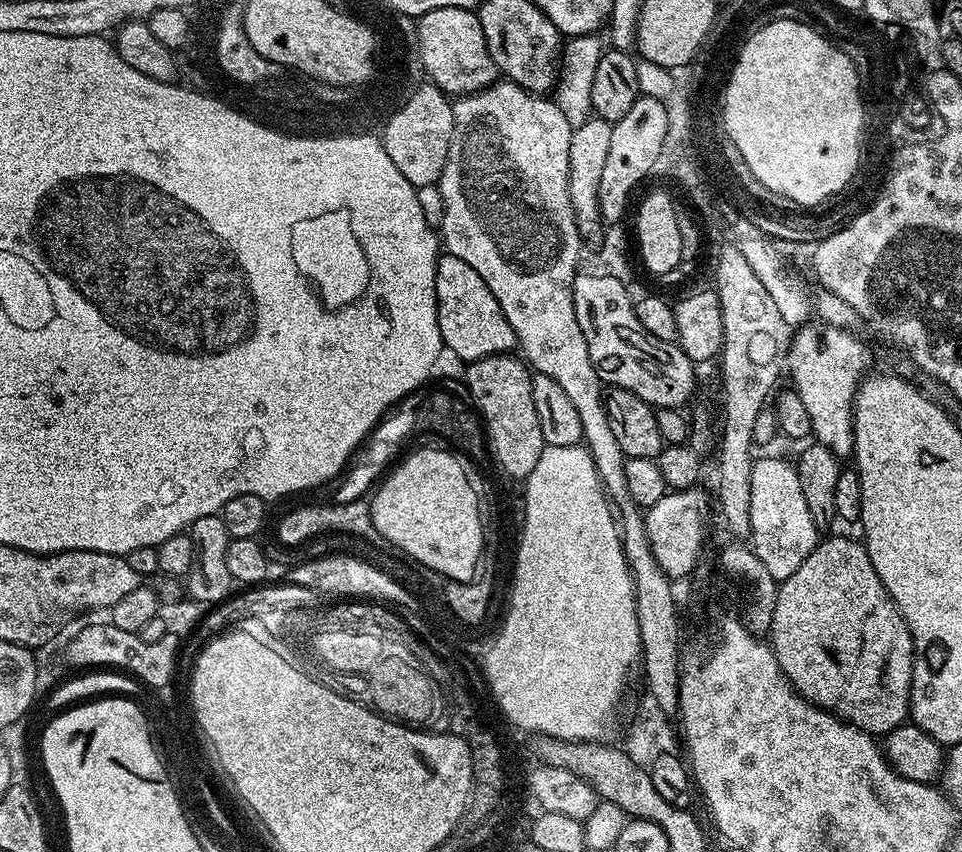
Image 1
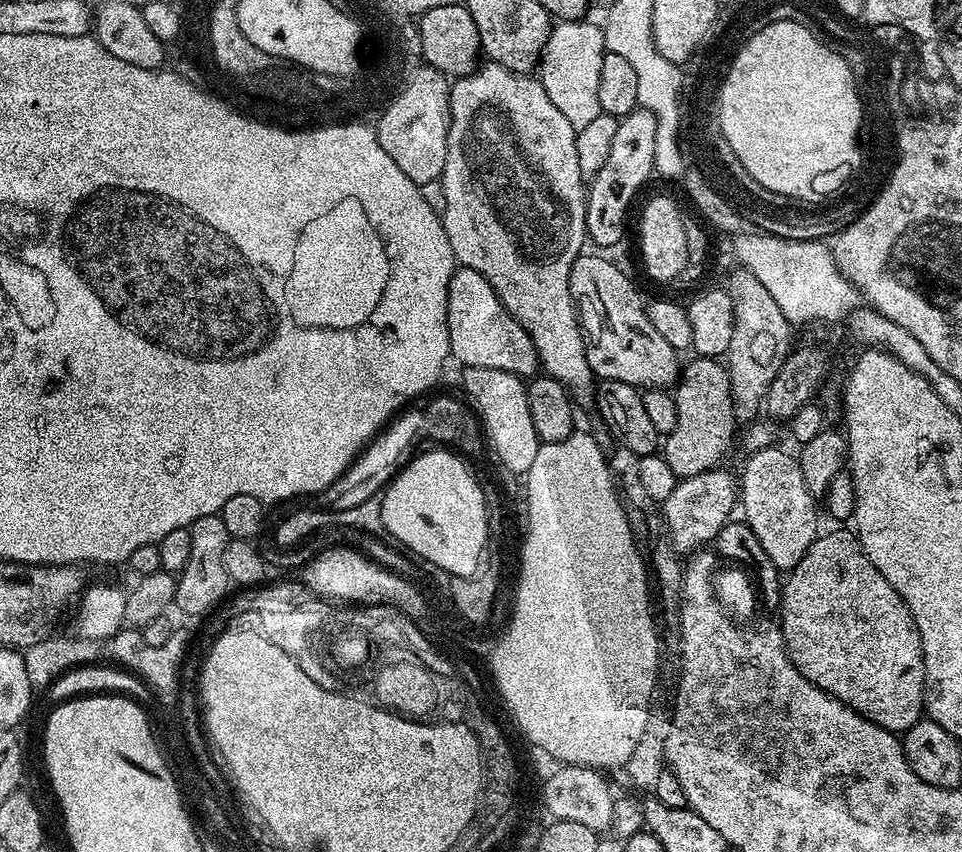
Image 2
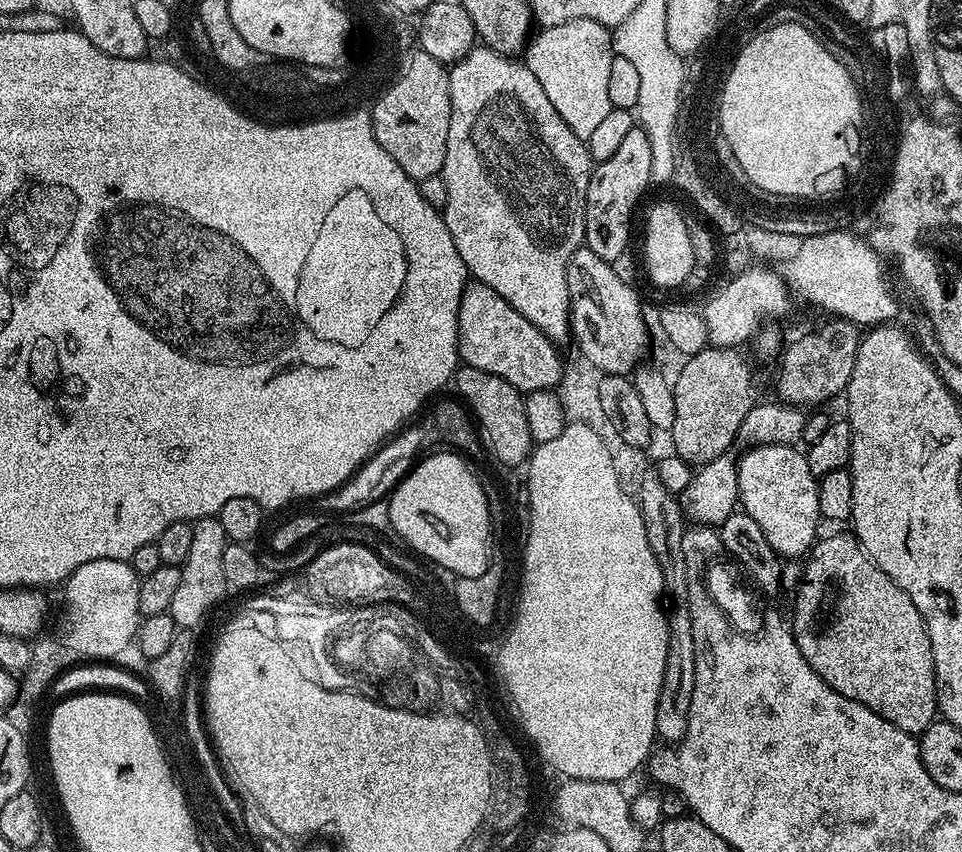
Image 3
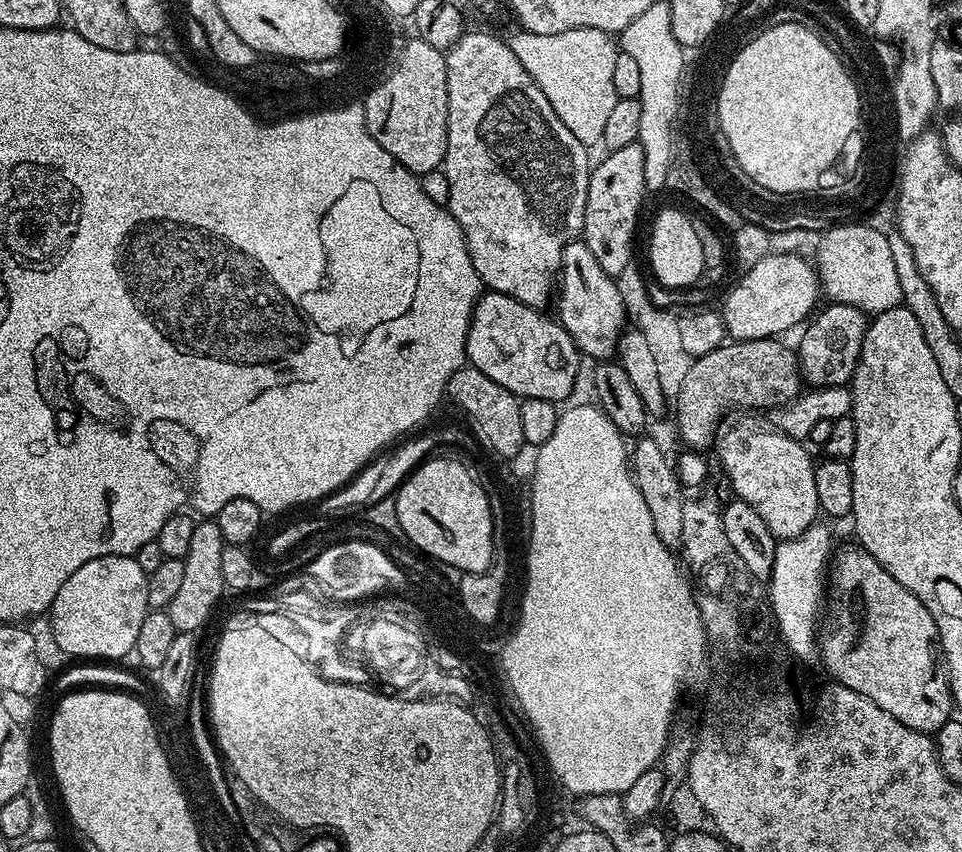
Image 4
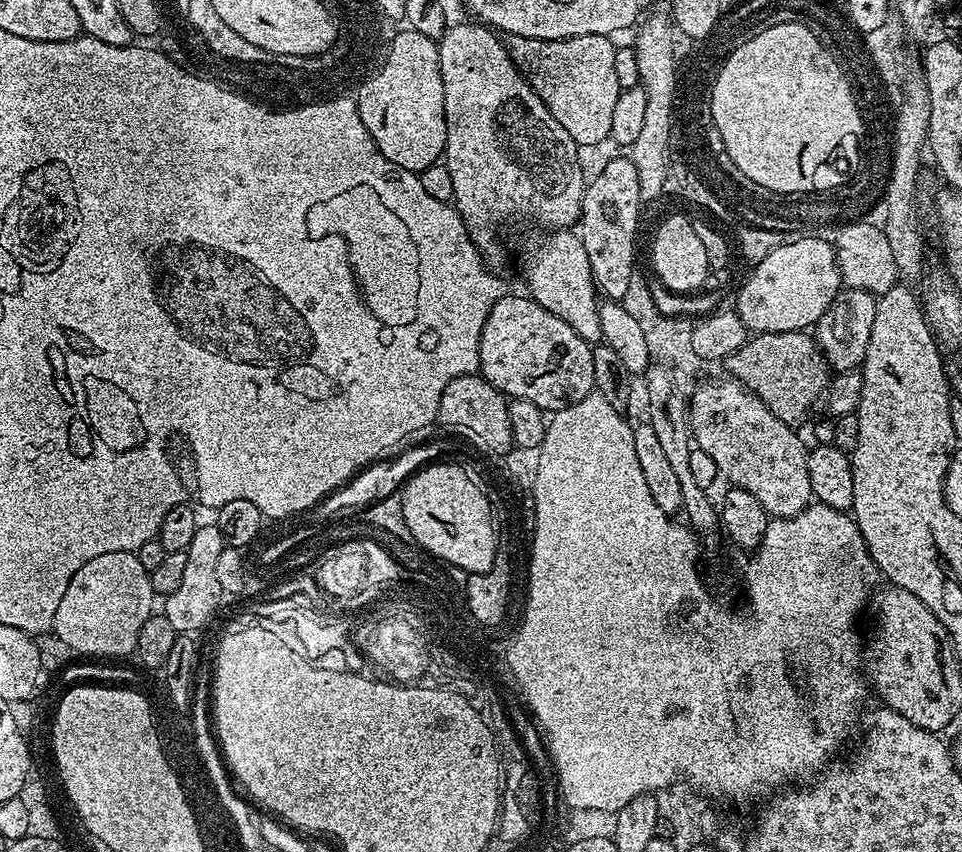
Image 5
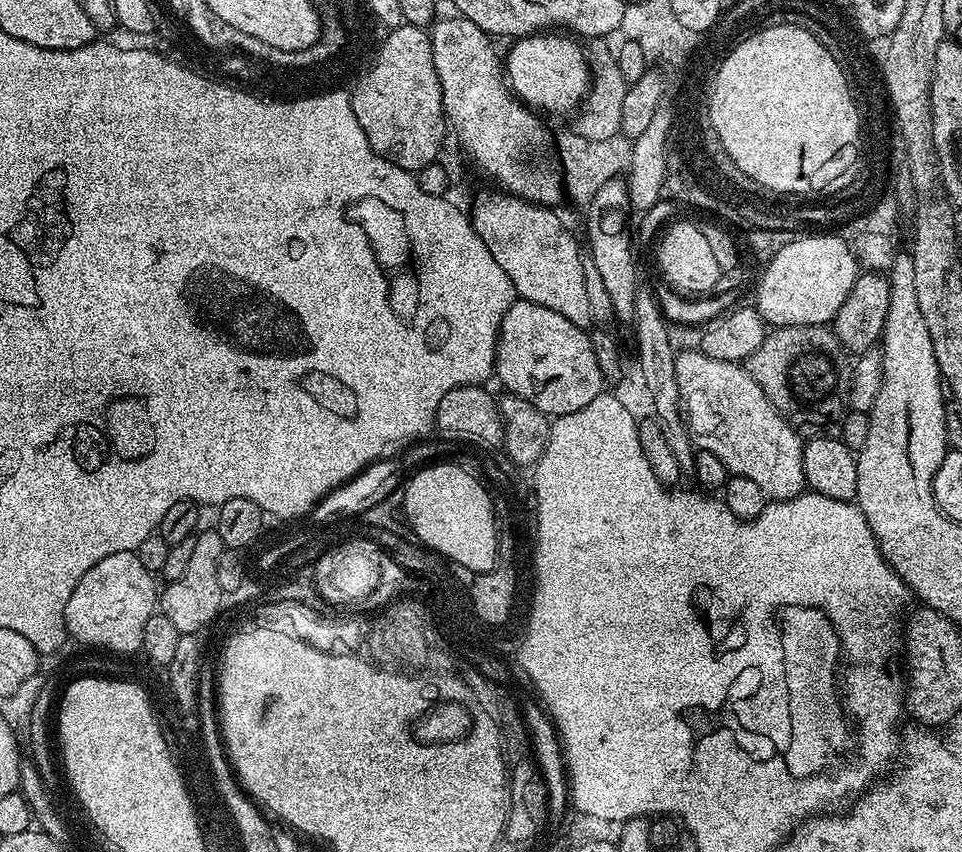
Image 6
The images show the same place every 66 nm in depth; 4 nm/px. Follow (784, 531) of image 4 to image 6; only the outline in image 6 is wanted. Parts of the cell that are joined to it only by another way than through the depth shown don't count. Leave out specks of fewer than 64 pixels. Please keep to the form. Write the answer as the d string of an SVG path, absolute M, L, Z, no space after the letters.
M693 350L675 357L675 370L682 408L686 413L688 433L699 451L722 458L731 475L751 478L753 482L758 482L759 488L764 491L769 501L789 500L805 491L802 474L805 441L800 440L801 433L768 401L762 386L754 382L747 367L739 363L718 362L718 358L710 358L705 352Z

